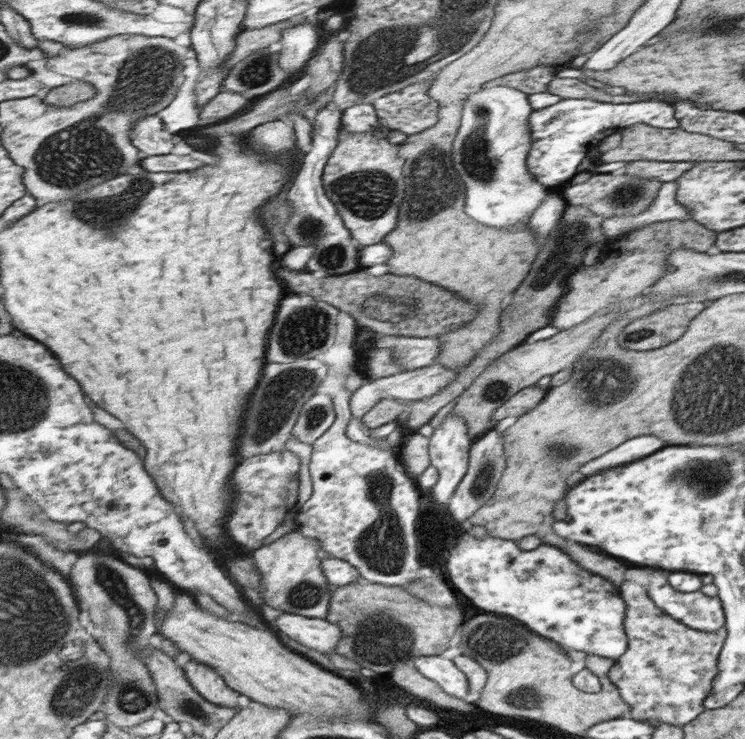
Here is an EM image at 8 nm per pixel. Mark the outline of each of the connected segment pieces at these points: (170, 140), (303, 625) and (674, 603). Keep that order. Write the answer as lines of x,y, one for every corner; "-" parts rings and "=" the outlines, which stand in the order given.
159,114
138,120
132,129
132,142
148,156
172,154
178,146
176,138
180,137
164,128
164,120
=
282,613
276,624
280,634
285,633
296,642
327,656
335,652
336,645
342,637
340,627
330,624
326,619
=
660,572
650,574
650,578
654,580
648,594
674,620
700,632
716,632
725,626
723,606
717,596
706,596
701,590
677,591

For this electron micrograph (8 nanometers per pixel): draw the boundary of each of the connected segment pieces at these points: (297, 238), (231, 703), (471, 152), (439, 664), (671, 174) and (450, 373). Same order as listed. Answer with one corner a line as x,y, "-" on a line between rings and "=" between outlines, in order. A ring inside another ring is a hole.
334,102
327,103
322,110
313,115
314,136
313,148
304,159
288,198
294,206
292,216
285,234
291,242
291,247
312,248
314,246
313,271
316,274
341,275
361,270
359,247
352,239
350,232
344,227
336,206
324,192
322,175
327,166
332,150
338,144
338,130
342,126
346,132
360,134
360,132
373,132
378,128
378,118
373,104
356,104
341,111
=
191,659
185,669
196,690
209,702
222,707
238,708
240,693
228,684
216,668
=
487,84
464,102
459,132
454,140
454,165
456,170
460,170
460,178
464,178
464,186
468,186
468,206
464,206
464,210
468,210
468,214
484,226
504,230
516,224
524,224
548,194
548,188
538,184
526,168
532,145
530,116
533,112
528,94
508,86
=
441,655
420,656
414,658
414,663
420,674
437,682
446,694
458,699
466,698
468,694
466,675
452,659
442,658
=
635,160
629,162
626,167
616,170
615,174
628,174
638,176
646,180
660,180
660,182
672,182
682,173
686,173
695,162
658,162
653,160
=
435,362
430,366
416,370
400,371
392,376
362,384
350,397
349,407
351,416
363,418
363,416
382,399
400,398
400,401
415,401
428,398
438,393
440,389
446,387
448,383
452,382
452,379
454,379
456,375
458,375
458,368
444,368
444,366
440,366

